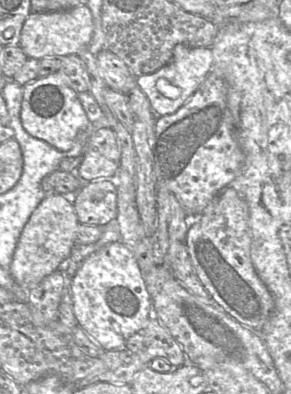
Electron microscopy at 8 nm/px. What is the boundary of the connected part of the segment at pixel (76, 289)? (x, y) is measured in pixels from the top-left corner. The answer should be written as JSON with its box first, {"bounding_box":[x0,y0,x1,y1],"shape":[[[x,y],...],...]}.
{"bounding_box":[70,242,151,351],"shape":[[[111,242],[90,254],[70,283],[77,325],[105,351],[126,349],[126,340],[151,318],[151,298],[133,253],[121,242]]]}

